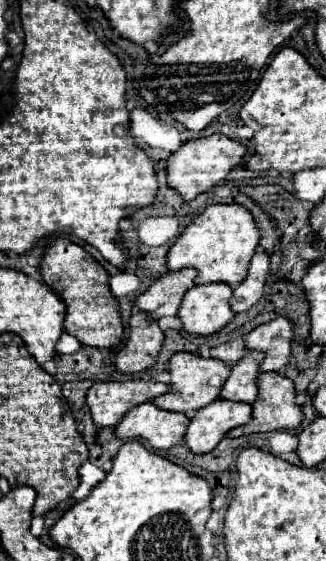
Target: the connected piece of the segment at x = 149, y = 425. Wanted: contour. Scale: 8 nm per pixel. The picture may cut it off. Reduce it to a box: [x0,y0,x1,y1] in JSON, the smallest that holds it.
[116,403,190,451]

